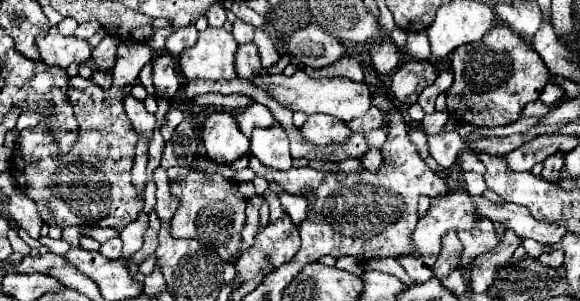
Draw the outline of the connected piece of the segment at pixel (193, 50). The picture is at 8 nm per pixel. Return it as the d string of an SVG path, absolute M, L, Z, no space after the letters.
M209 27L199 33L199 39L193 47L187 47L179 57L181 75L187 81L193 79L235 79L233 71L233 55L237 43L231 33L223 27Z

